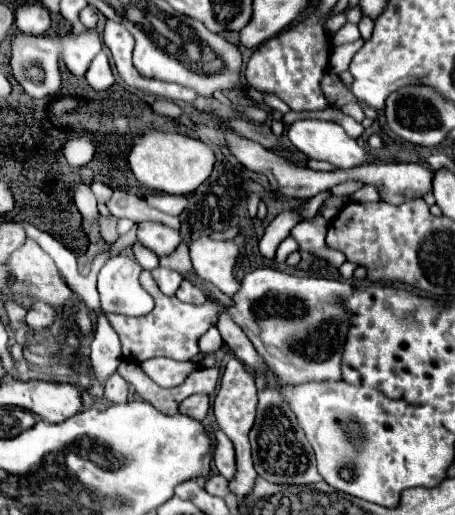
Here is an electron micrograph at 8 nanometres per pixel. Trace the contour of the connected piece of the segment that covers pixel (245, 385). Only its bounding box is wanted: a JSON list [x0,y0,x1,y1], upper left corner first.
[212,362,258,498]

